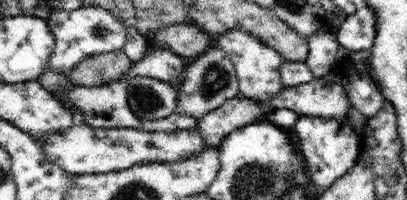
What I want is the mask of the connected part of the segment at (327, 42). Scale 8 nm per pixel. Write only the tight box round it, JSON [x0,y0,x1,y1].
[304,27,338,78]

